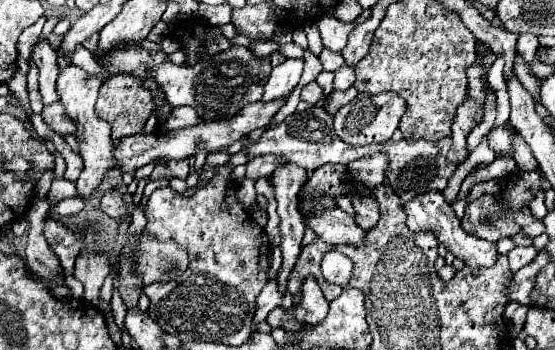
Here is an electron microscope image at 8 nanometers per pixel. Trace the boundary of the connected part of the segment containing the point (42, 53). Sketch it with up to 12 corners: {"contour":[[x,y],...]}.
{"contour":[[37,38],[31,62],[39,68],[43,104],[57,102],[57,54]]}

